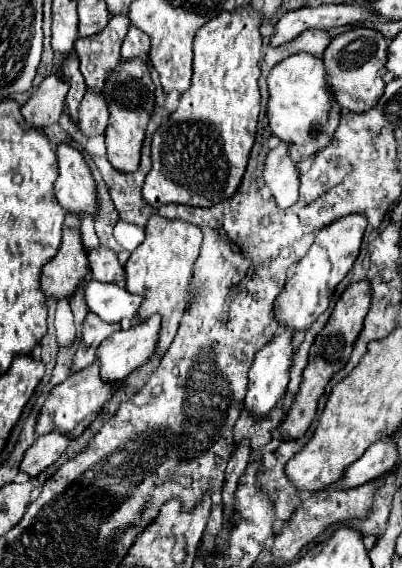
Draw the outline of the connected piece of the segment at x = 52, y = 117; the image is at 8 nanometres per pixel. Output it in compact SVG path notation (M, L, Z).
M51 73L49 77L45 77L31 99L21 107L25 121L37 129L57 123L63 113L67 91L69 83L59 73Z

